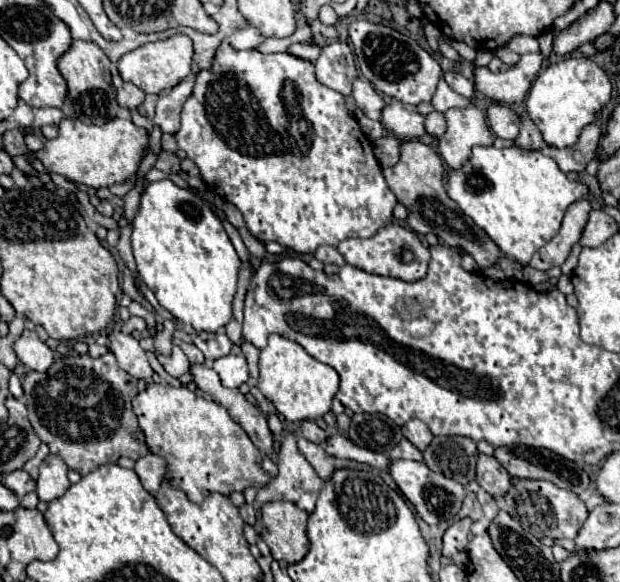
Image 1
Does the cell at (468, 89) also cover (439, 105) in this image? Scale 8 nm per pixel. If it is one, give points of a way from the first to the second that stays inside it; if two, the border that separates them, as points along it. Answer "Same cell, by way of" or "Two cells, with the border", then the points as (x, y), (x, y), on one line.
Two cells, with the border (443, 76), (446, 84), (454, 92), (472, 100)

